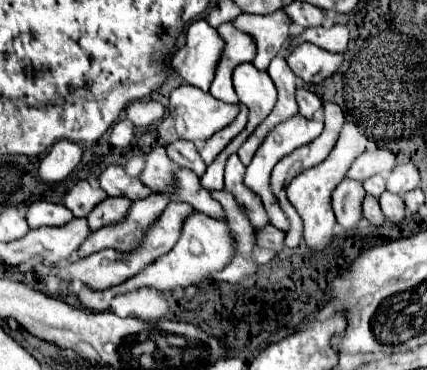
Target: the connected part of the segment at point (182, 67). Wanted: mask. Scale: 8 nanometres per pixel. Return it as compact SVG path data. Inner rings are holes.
M199 19L187 29L187 41L171 57L169 65L187 85L209 91L221 51L223 39L219 33L205 19Z

